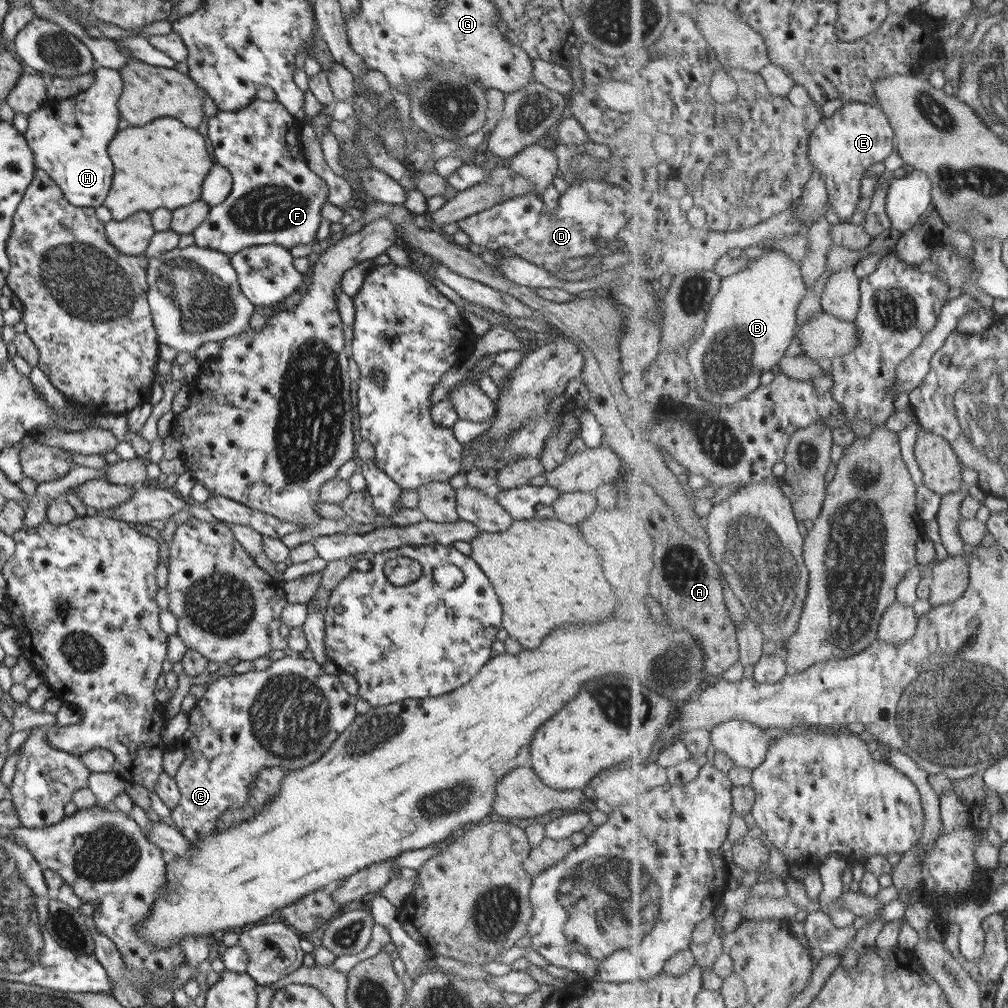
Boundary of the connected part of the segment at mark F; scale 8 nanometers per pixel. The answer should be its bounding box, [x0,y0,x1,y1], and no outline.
[190,100,327,256]

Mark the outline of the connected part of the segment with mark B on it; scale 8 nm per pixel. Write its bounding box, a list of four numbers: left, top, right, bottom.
[686,249,806,406]

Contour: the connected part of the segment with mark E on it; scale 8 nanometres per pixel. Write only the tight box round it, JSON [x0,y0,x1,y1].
[810,101,896,222]

